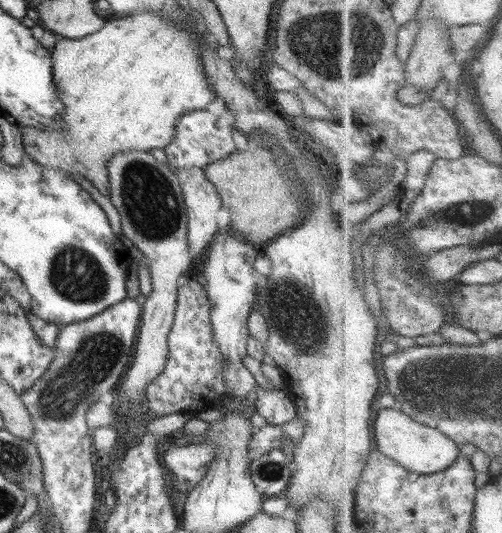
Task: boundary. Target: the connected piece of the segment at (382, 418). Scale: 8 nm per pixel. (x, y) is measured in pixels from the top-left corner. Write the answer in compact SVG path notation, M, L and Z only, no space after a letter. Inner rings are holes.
M386 408L380 412L382 414L377 414L378 420L374 421L376 448L394 457L410 471L422 474L444 472L456 464L462 456L462 445L458 441L438 428L414 420L414 417L404 412L402 408Z

